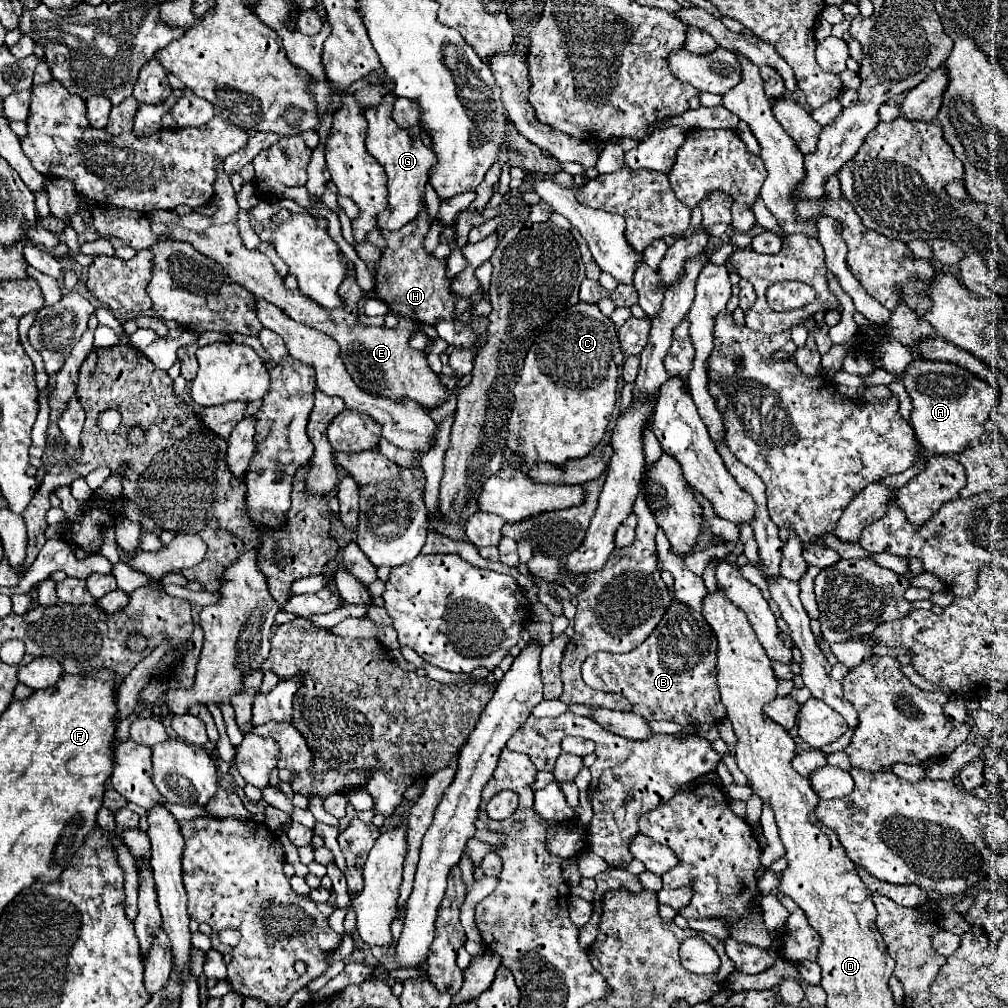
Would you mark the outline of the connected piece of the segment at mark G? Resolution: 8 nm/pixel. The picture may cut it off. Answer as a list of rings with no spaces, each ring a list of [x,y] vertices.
[[[387,93],[385,99],[377,107],[365,107],[363,109],[363,115],[369,123],[367,149],[385,167],[385,173],[389,177],[389,183],[387,183],[389,205],[387,205],[387,211],[379,213],[379,217],[377,217],[379,227],[389,229],[389,231],[401,229],[405,223],[413,221],[415,215],[421,211],[423,191],[425,191],[425,183],[429,177],[429,169],[437,163],[437,159],[433,157],[433,151],[423,145],[421,137],[417,137],[417,141],[413,141],[411,129],[417,129],[417,127],[399,129],[399,125],[393,121],[393,117],[391,117],[393,101],[397,101],[397,95]]]

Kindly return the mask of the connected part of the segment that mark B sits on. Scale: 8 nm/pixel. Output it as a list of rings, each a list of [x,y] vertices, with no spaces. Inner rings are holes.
[[[677,599],[671,601],[661,623],[643,645],[623,655],[593,653],[581,669],[583,681],[591,689],[625,695],[633,705],[631,711],[645,721],[665,719],[683,727],[697,727],[725,717],[725,707],[717,693],[717,639],[705,617],[677,603]]]

